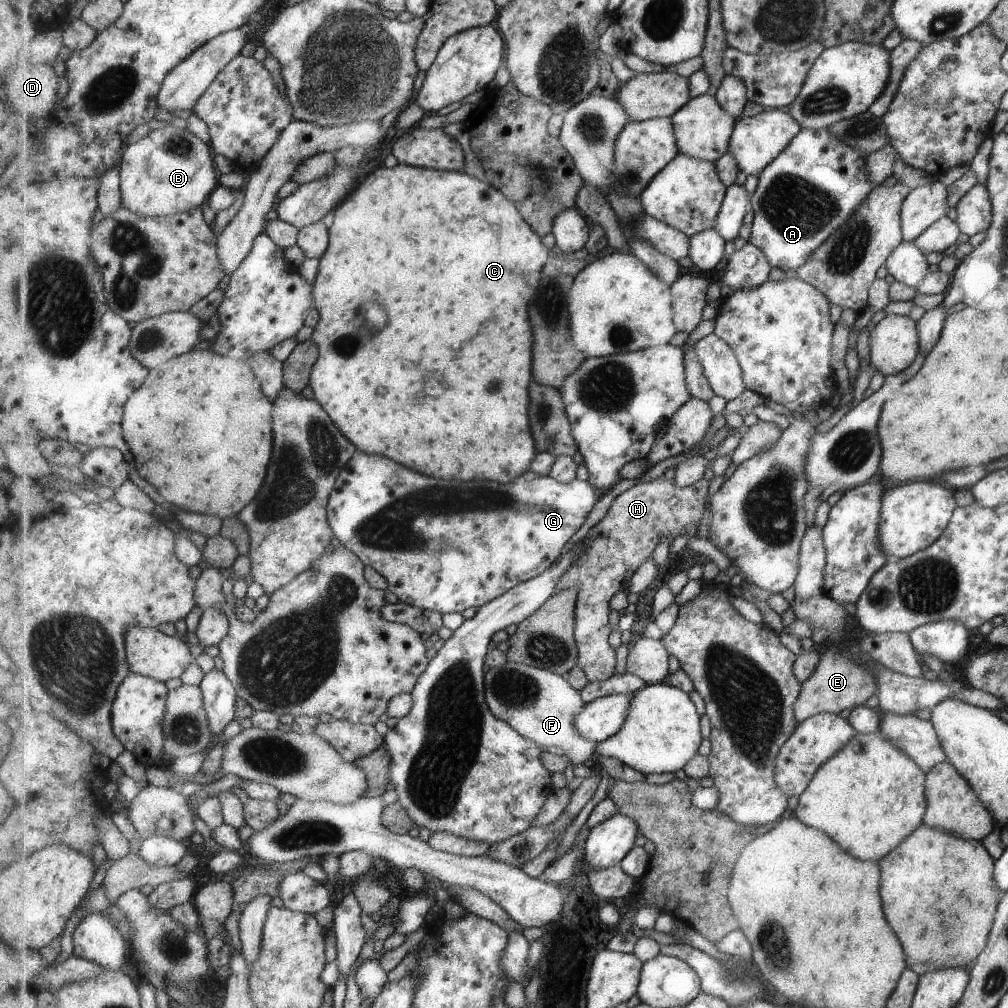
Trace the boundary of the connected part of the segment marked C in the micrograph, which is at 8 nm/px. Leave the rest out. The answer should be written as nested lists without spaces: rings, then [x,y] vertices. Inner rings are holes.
[[[401,163],[394,168],[382,167],[368,174],[333,213],[334,219],[329,229],[330,245],[319,261],[319,271],[314,281],[314,306],[320,312],[320,319],[311,336],[319,345],[320,358],[313,367],[309,385],[313,388],[315,399],[327,409],[335,424],[361,453],[375,452],[381,456],[389,456],[397,462],[407,464],[409,468],[423,470],[423,474],[427,476],[447,480],[477,478],[497,480],[505,484],[519,482],[539,454],[529,422],[529,384],[533,378],[533,326],[529,320],[529,302],[539,288],[543,266],[551,255],[550,249],[545,248],[545,244],[541,242],[542,236],[526,221],[517,205],[486,180],[479,180],[464,170],[431,170]],[[383,306],[391,312],[391,328],[387,328],[389,336],[371,336],[375,328],[381,330],[387,324],[387,310]],[[363,312],[375,328],[367,328]],[[407,362],[417,364],[417,370],[413,370],[413,374],[407,374]]]

